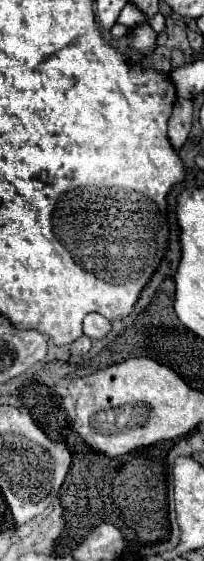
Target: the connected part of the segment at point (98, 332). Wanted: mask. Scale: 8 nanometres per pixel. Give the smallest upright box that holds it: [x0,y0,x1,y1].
[83,313,111,339]

